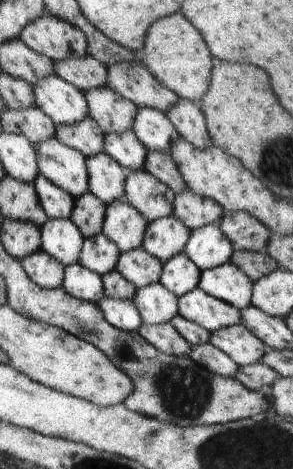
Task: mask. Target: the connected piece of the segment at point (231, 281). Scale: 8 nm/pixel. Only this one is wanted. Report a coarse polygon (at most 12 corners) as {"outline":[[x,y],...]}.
{"outline":[[231,261],[201,272],[198,287],[239,310],[253,281]]}

